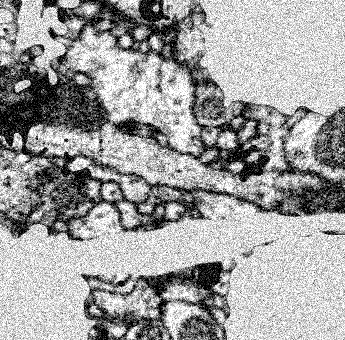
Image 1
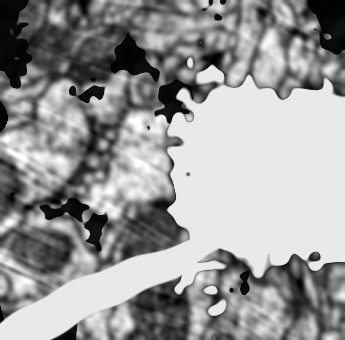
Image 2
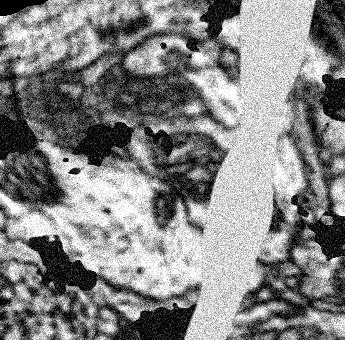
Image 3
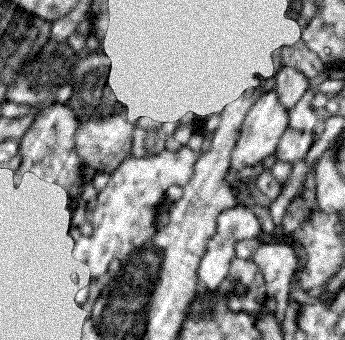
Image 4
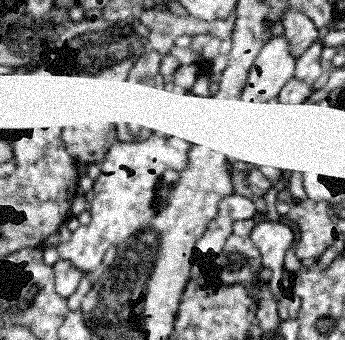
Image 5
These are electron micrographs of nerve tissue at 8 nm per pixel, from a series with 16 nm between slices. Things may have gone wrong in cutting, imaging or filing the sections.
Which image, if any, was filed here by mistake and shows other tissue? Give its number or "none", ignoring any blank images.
3

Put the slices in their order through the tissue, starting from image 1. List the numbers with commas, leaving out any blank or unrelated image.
1, 2, 5, 4

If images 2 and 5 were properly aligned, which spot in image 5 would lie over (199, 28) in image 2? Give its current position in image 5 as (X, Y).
(186, 32)

